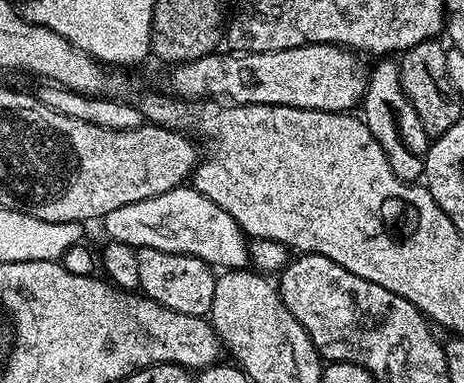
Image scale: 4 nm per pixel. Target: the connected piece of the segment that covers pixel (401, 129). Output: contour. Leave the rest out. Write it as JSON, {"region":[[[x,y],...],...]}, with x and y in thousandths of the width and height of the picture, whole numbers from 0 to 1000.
{"region":[[[817,157],[810,159],[817,164],[808,175],[804,170],[797,175],[791,196],[791,235],[782,245],[778,269],[778,305],[791,321],[795,345],[804,345],[813,376],[821,376],[821,386],[838,418],[843,446],[869,475],[894,475],[914,462],[912,431],[920,415],[920,392],[931,376],[931,363],[916,345],[916,324],[907,324],[907,303],[899,298],[899,282],[890,282],[881,251],[873,251],[873,240],[864,230],[864,188],[858,159],[834,159],[843,157]]]}

